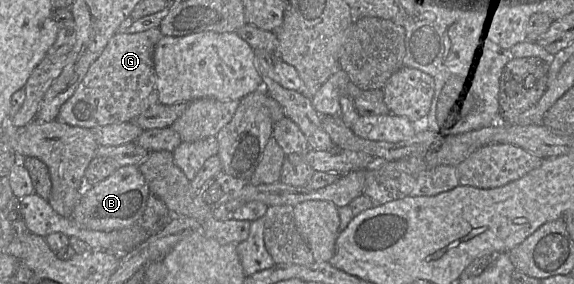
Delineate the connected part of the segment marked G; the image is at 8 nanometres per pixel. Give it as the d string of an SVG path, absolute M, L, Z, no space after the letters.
M159 27L137 33L116 33L90 65L74 94L61 106L56 120L90 129L131 121L156 104L153 54L162 37Z

